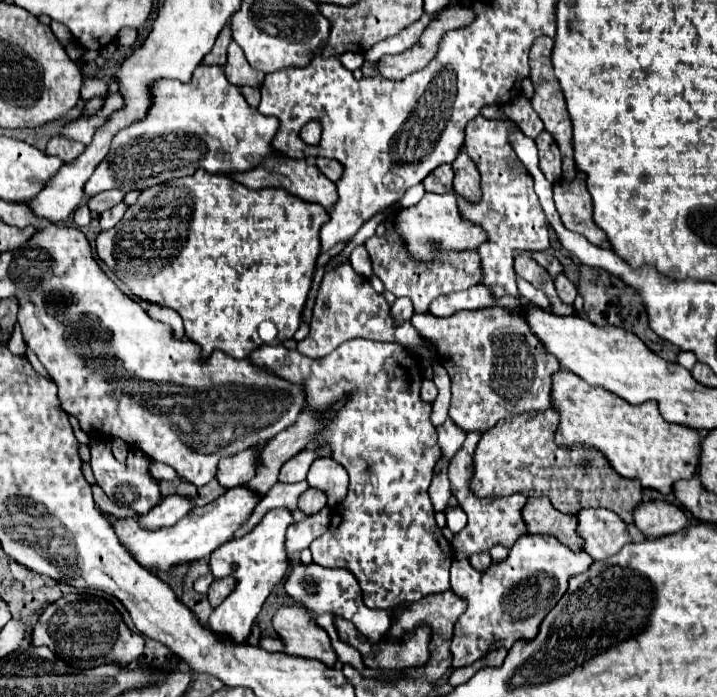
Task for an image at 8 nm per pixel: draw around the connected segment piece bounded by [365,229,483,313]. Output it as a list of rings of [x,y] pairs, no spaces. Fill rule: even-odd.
[[[389,229],[383,237],[373,235],[365,241],[365,247],[371,255],[373,273],[383,281],[385,289],[391,291],[395,297],[409,297],[413,301],[415,313],[427,313],[429,303],[439,295],[449,295],[455,291],[465,291],[477,285],[483,279],[479,257],[475,251],[461,251],[461,253],[435,253],[431,261],[417,261],[405,245],[401,245],[399,235]]]

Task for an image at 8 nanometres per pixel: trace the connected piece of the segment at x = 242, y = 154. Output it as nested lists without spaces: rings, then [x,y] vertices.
[[[199,65],[189,83],[157,79],[149,85],[149,91],[153,95],[149,115],[135,121],[135,125],[121,129],[113,137],[105,161],[97,165],[93,177],[85,183],[87,197],[107,189],[121,189],[123,193],[145,191],[153,185],[187,177],[197,167],[221,175],[227,165],[217,159],[217,149],[223,149],[231,157],[231,165],[225,169],[231,173],[251,171],[261,165],[265,157],[281,155],[273,149],[279,121],[249,107],[239,87],[225,79],[221,67]]]

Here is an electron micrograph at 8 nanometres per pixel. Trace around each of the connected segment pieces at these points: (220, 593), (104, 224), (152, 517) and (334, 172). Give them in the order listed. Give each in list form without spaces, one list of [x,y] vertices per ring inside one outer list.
[[[225,577],[225,579],[215,579],[209,587],[209,593],[207,593],[207,599],[211,603],[211,607],[217,607],[231,591],[233,591],[233,585],[235,581],[231,577]]]
[[[119,203],[119,205],[103,211],[101,217],[99,217],[101,229],[111,229],[111,227],[115,227],[115,225],[121,221],[121,217],[123,217],[125,211],[127,211],[127,205],[125,205],[125,203]]]
[[[171,493],[167,497],[163,497],[163,501],[153,511],[149,511],[145,517],[139,517],[139,523],[143,527],[147,527],[147,529],[171,527],[181,517],[185,517],[193,507],[195,507],[193,497],[179,495],[179,493]]]
[[[317,157],[317,167],[319,167],[321,173],[323,173],[325,177],[329,177],[331,181],[339,181],[341,173],[345,171],[343,165],[341,165],[339,161],[335,161],[335,159],[327,159],[327,157]]]

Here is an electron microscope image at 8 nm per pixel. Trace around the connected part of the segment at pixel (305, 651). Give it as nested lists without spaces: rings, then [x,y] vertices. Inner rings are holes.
[[[301,605],[281,607],[273,617],[273,627],[279,639],[285,645],[287,655],[313,657],[323,661],[327,667],[333,667],[337,655],[331,647],[329,635],[309,617]]]

